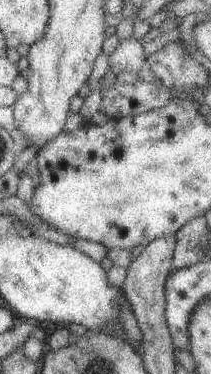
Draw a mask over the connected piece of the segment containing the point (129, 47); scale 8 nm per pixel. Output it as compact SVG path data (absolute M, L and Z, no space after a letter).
M134 36L127 37L119 42L117 48L109 59L109 70L115 75L130 71L139 72L143 64L146 63L145 49L143 49L142 40L136 39Z

